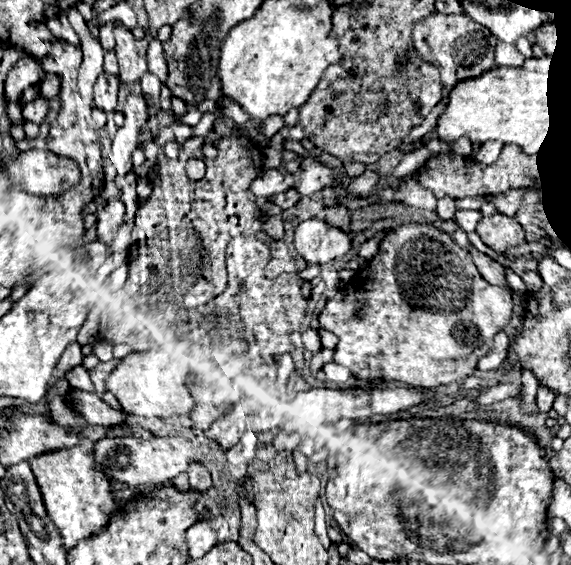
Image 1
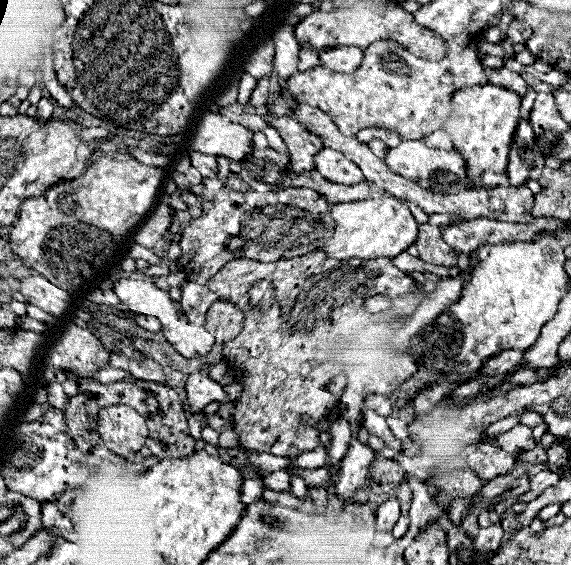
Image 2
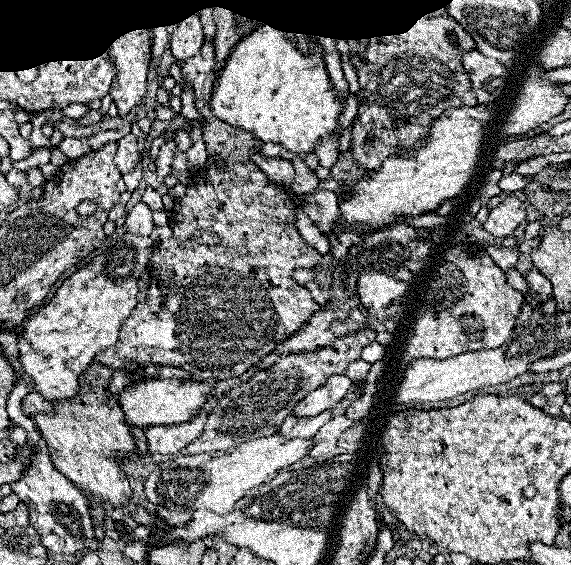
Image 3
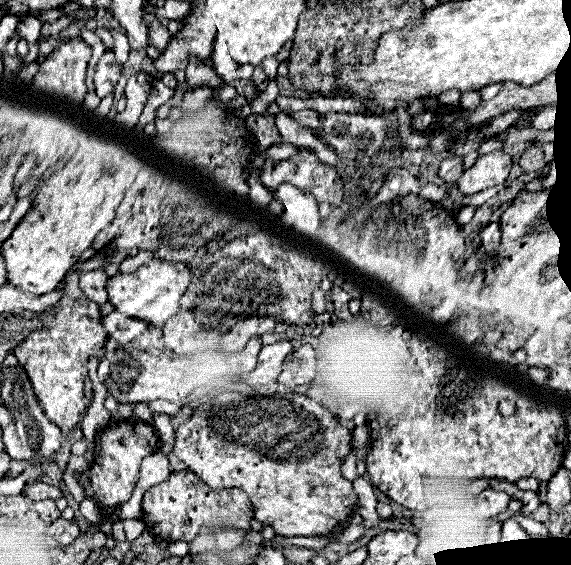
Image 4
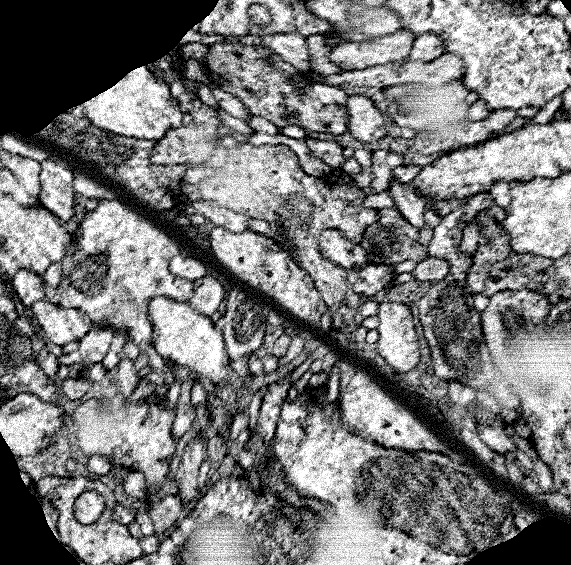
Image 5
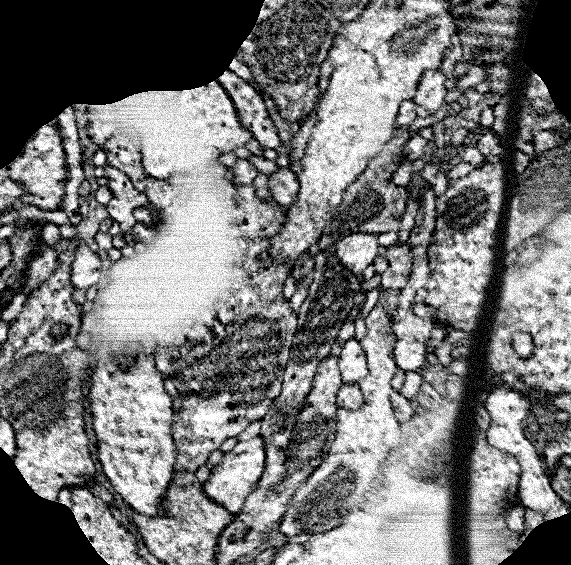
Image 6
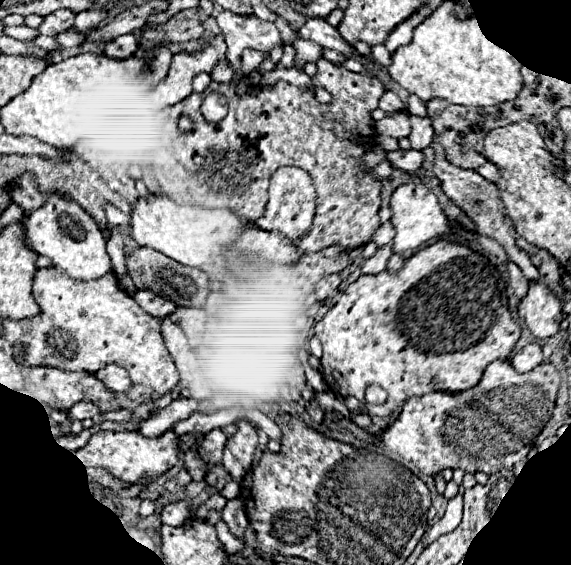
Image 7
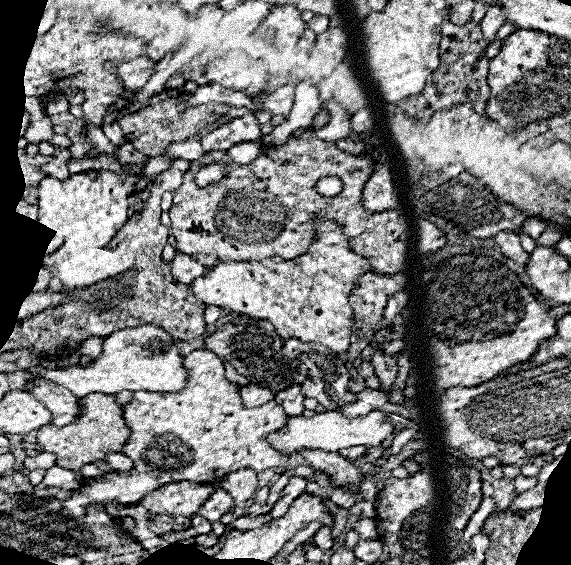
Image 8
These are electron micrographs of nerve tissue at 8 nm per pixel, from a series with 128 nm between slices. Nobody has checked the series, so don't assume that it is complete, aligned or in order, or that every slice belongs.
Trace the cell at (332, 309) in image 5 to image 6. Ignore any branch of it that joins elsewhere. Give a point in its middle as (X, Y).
(229, 340)

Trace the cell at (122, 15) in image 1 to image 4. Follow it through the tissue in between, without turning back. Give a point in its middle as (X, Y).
(173, 9)

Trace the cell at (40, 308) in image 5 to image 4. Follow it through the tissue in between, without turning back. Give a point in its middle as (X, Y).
(182, 507)

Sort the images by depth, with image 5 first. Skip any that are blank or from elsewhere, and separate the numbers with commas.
5, 8, 7, 2, 1, 4, 3, 6

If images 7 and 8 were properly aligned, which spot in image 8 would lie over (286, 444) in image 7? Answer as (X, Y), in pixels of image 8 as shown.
(414, 461)

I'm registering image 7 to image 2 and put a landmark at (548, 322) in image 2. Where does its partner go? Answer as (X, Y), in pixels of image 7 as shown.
(56, 68)

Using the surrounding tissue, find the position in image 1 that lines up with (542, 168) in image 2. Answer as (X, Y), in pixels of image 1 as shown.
(9, 496)

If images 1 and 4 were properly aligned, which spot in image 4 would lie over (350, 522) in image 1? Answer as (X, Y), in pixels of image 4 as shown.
(392, 484)

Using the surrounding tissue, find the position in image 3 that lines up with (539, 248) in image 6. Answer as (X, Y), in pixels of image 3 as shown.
(511, 383)

